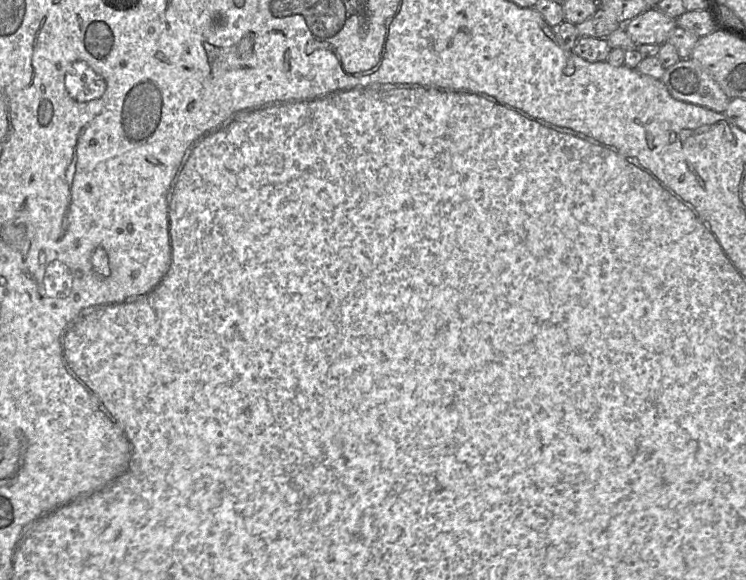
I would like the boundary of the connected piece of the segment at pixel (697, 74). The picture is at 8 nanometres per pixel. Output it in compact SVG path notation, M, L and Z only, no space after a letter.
M680 59L666 68L660 80L677 100L725 112L730 98L711 75L694 59Z

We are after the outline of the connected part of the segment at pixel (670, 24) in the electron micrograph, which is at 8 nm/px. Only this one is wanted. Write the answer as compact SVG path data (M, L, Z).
M648 8L624 24L625 31L637 45L667 42L670 32L677 27L676 20L659 11Z

